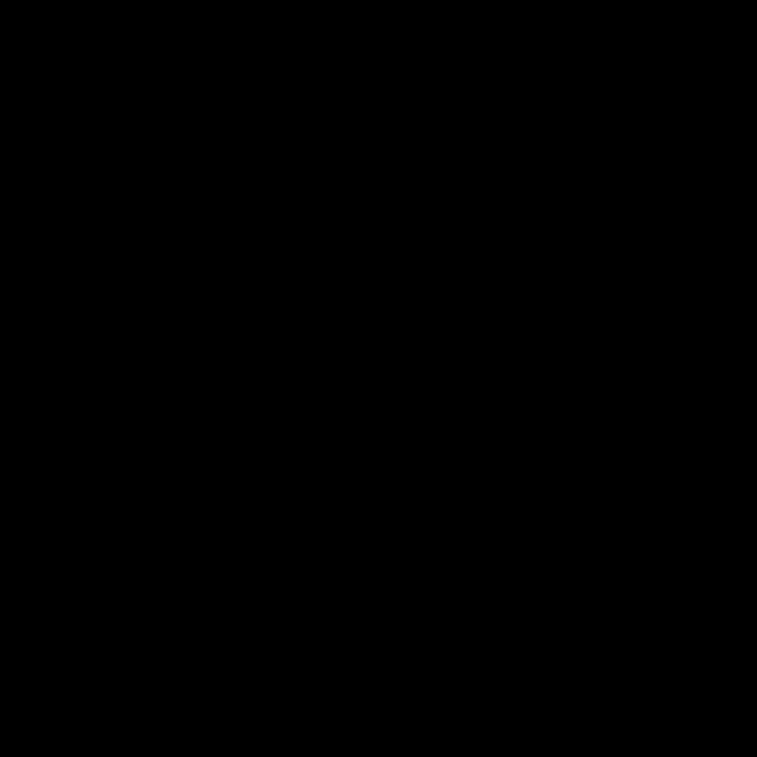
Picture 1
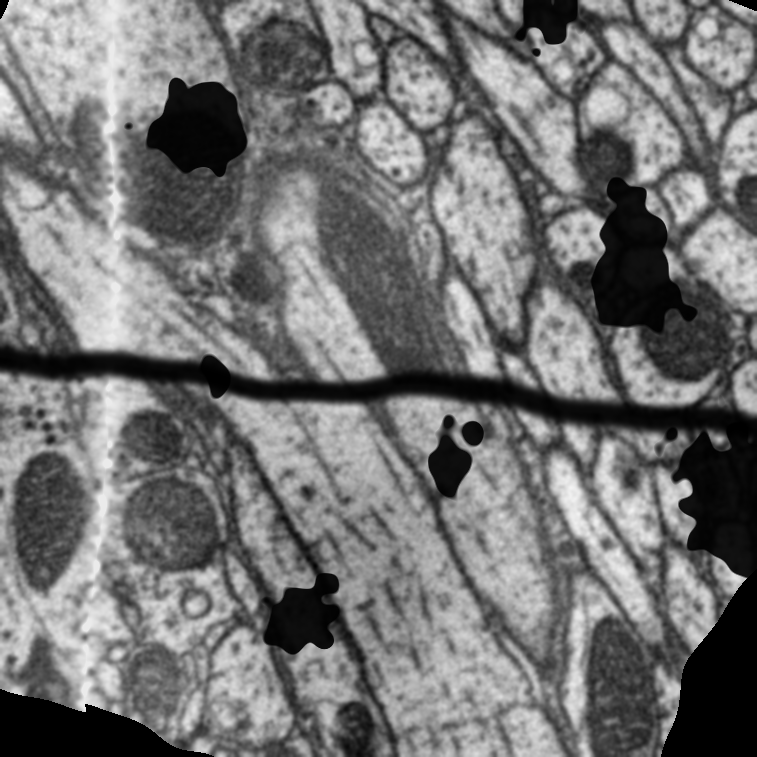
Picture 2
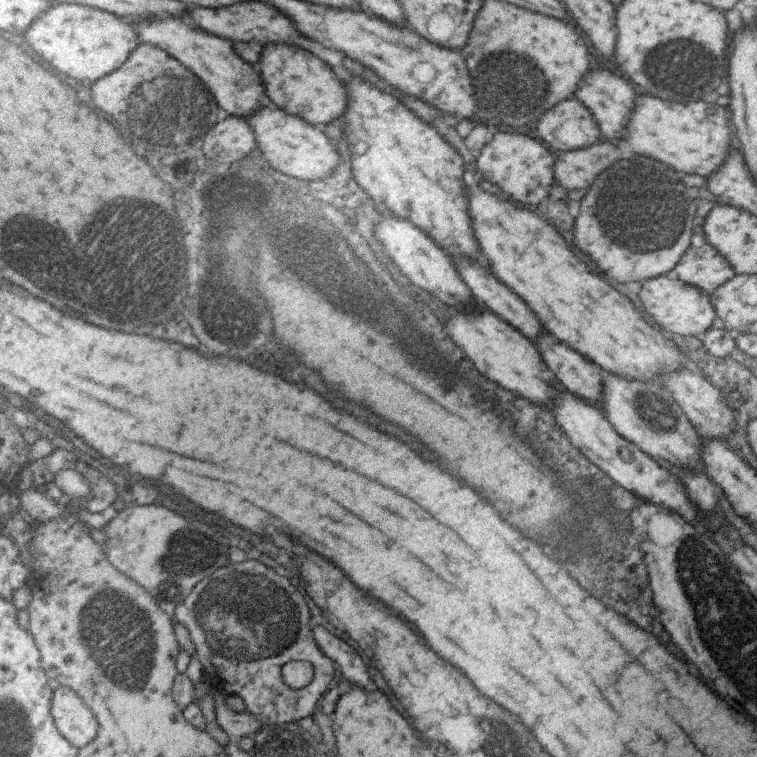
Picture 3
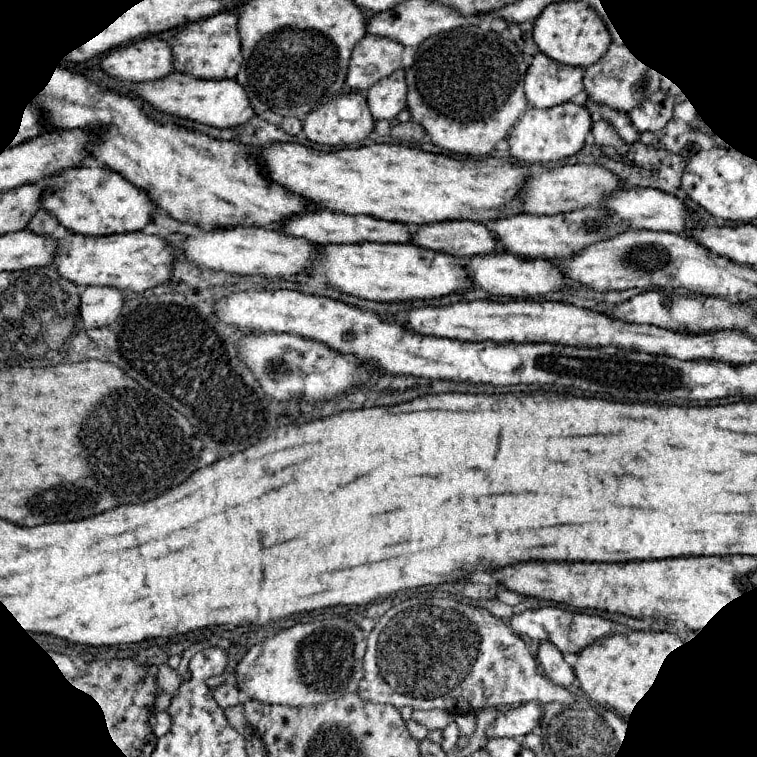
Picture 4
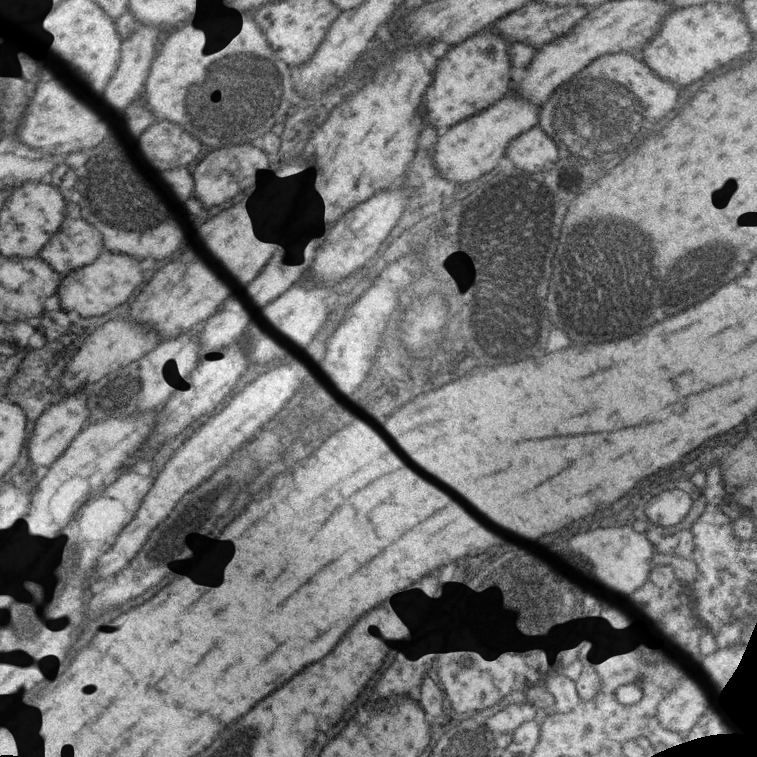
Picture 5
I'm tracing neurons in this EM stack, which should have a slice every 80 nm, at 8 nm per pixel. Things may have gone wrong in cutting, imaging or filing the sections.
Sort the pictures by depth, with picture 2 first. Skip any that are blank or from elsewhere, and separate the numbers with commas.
2, 3, 5, 4

